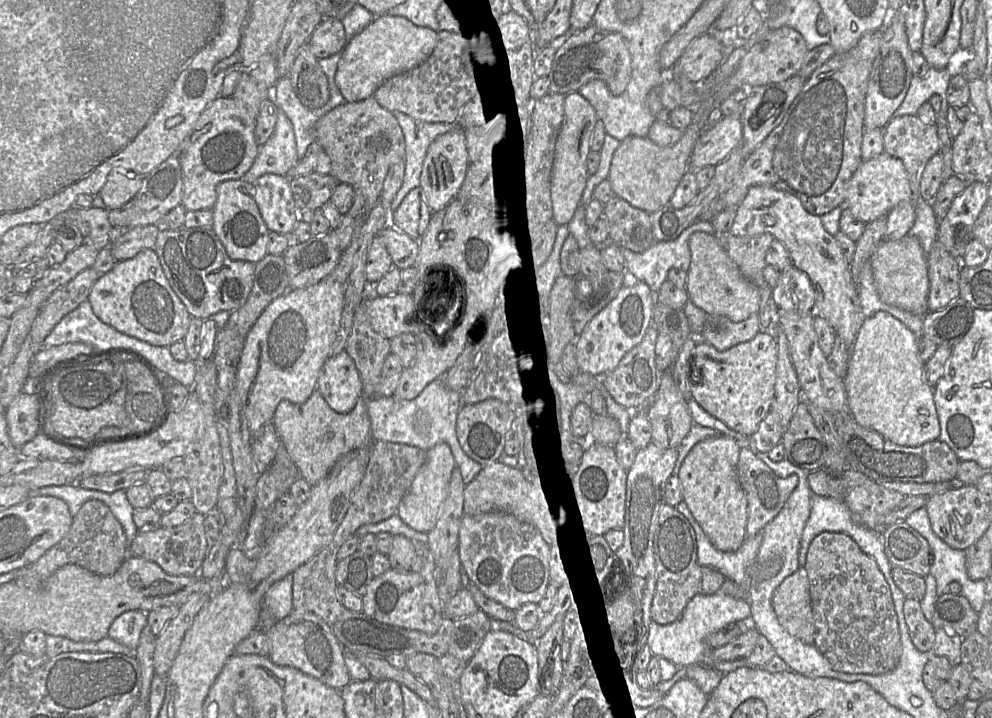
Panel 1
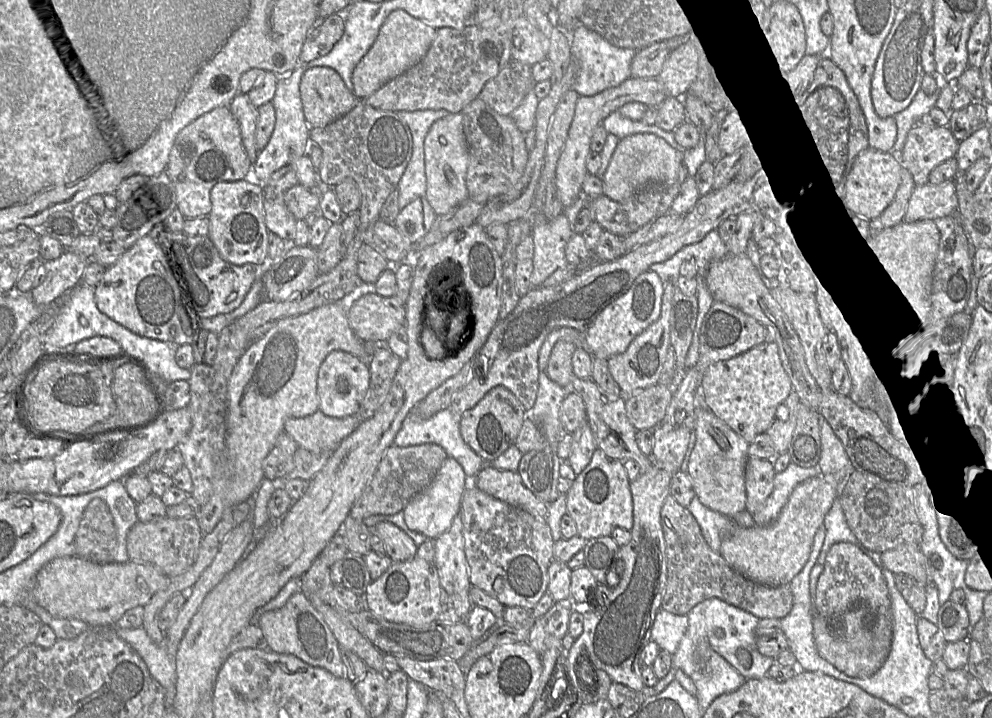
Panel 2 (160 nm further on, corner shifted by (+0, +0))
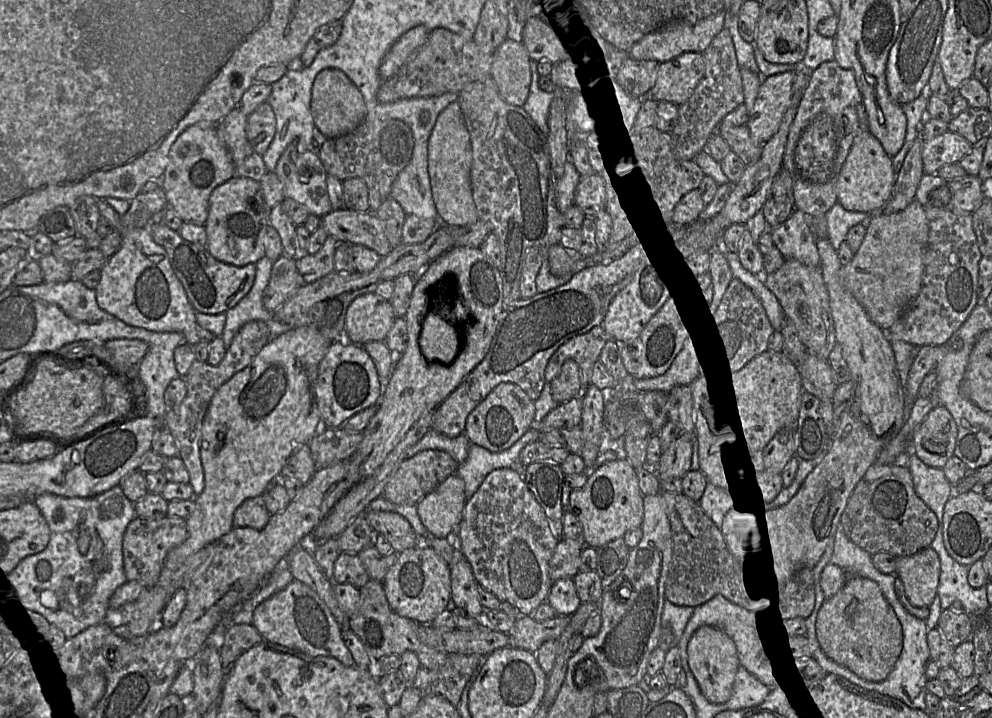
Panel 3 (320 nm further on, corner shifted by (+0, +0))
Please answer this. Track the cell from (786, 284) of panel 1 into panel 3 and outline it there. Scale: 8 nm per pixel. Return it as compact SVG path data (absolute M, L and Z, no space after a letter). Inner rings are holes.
M795 209L782 223L772 228L773 243L787 259L819 267L820 257L816 245L818 237L813 231L811 215Z

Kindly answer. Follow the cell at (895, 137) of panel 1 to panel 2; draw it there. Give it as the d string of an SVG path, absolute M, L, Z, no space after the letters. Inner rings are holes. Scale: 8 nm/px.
M917 123L909 130L897 160L901 167L909 170L915 185L923 185L928 182L929 173L933 168L955 157L959 143L960 141L954 137L948 126L930 127Z

